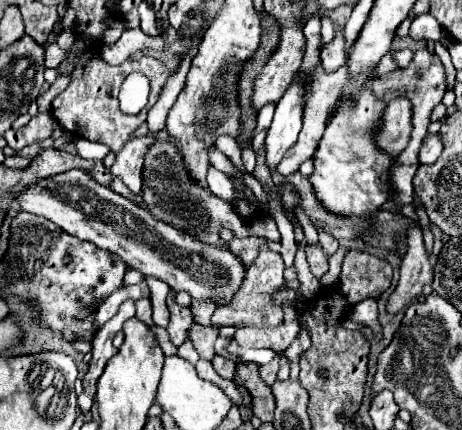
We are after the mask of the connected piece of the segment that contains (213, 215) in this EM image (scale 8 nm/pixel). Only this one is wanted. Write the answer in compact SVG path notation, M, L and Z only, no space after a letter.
M156 140L148 148L148 152L144 156L142 206L148 208L154 218L174 226L182 234L188 234L192 238L198 238L204 244L210 244L210 246L216 246L216 248L222 248L222 250L230 248L228 242L220 238L220 230L222 228L232 230L234 238L246 238L248 236L246 224L236 216L236 212L230 206L230 202L220 200L208 188L200 186L190 176L190 172L186 170L180 150L174 144L170 144L170 142Z

